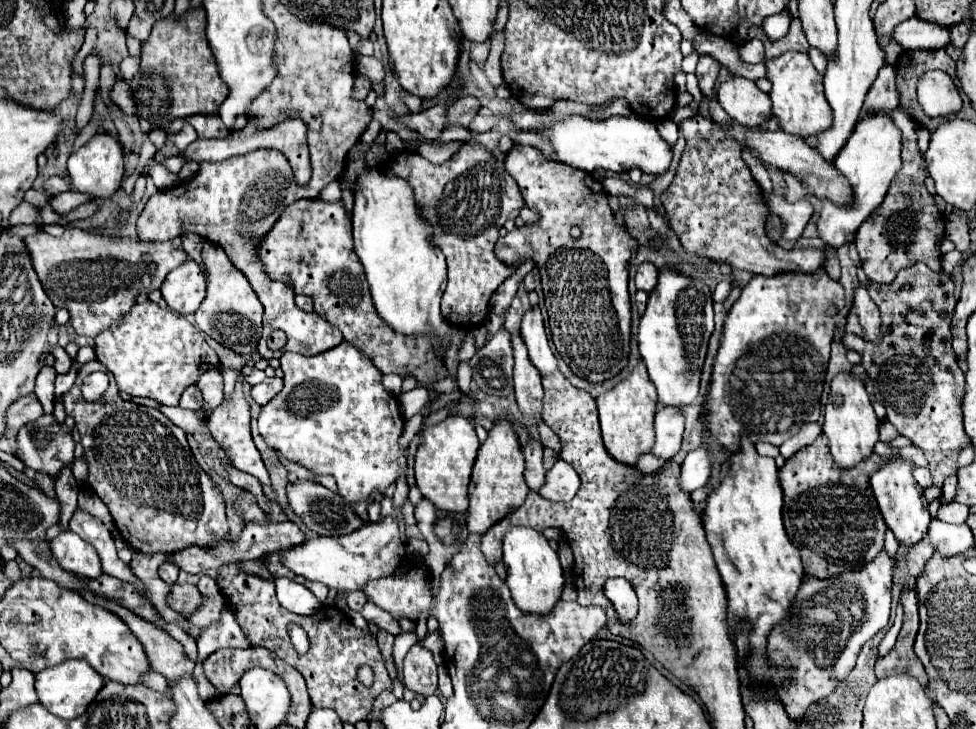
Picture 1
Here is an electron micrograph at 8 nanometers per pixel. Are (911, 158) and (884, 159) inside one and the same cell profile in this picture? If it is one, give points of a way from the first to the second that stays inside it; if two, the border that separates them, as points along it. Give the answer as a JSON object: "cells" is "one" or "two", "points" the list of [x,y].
{"cells":"two","points":[[856,234],[858,233],[858,228],[882,204],[894,176],[901,169],[901,132],[898,127],[895,127],[891,113]]}

